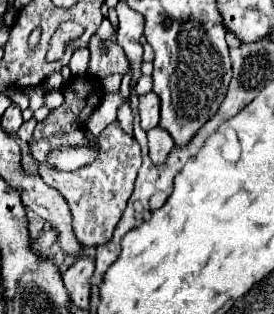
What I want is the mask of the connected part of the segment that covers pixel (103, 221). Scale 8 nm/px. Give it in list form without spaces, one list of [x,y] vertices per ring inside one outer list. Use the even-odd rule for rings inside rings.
[[[112,122],[110,126],[104,128],[104,132],[96,138],[96,146],[98,146],[98,158],[78,170],[66,172],[66,170],[58,170],[56,166],[52,166],[48,162],[48,156],[52,150],[56,148],[70,148],[74,144],[86,144],[90,142],[86,138],[86,134],[82,130],[74,130],[68,134],[56,134],[52,138],[44,138],[40,142],[30,142],[30,156],[36,160],[38,164],[38,174],[42,176],[42,180],[46,184],[50,184],[52,188],[56,188],[68,202],[70,212],[74,216],[74,236],[78,238],[78,242],[86,248],[96,248],[100,244],[110,242],[112,232],[128,204],[128,198],[134,190],[134,182],[142,164],[140,158],[140,144],[134,140],[134,136],[126,134],[120,128],[120,122]]]

